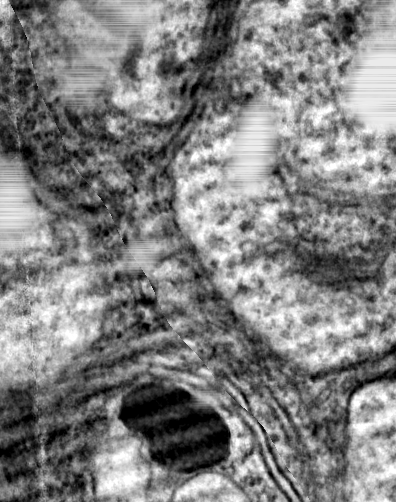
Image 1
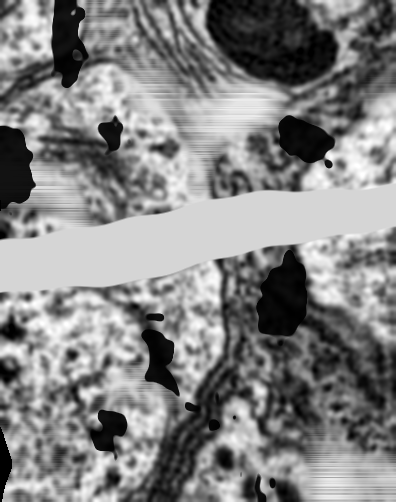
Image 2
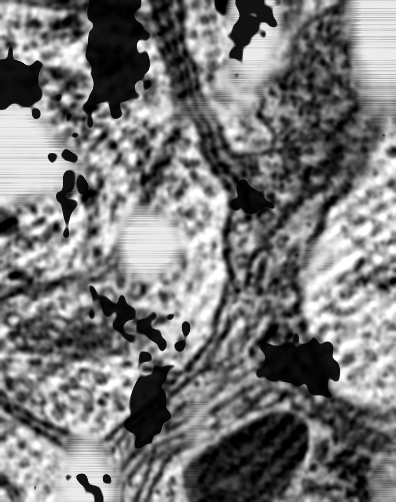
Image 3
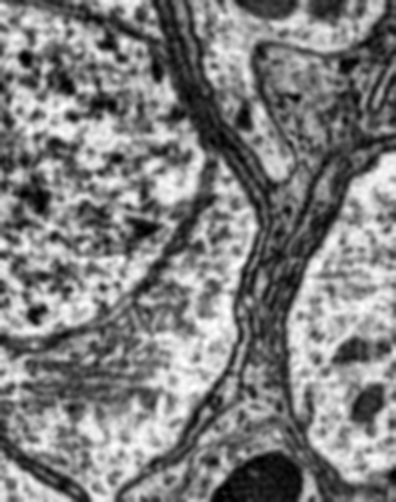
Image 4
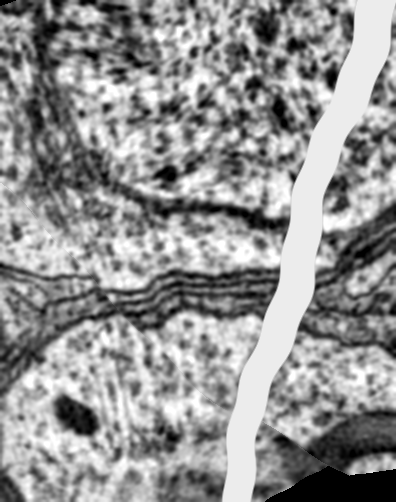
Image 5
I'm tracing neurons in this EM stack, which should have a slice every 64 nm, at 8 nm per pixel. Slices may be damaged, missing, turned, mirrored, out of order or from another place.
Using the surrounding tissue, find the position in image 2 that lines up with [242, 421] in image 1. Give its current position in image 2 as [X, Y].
[190, 31]

